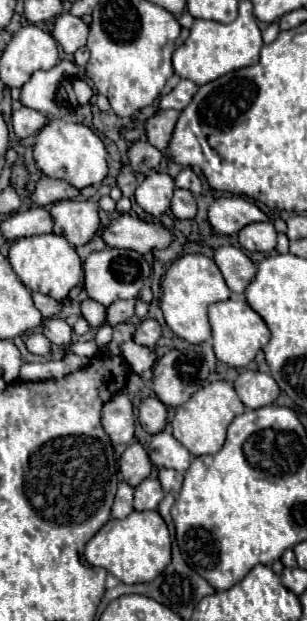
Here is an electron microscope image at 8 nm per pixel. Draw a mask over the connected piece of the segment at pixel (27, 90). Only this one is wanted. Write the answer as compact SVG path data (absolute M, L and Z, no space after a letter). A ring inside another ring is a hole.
M62 60L46 72L44 70L34 72L32 78L20 88L22 106L38 110L52 118L70 118L68 112L56 104L56 90L64 78L78 76L78 72L80 68L70 60Z

